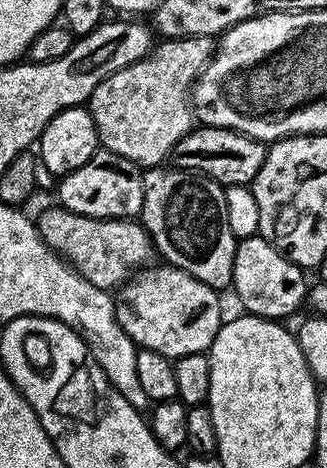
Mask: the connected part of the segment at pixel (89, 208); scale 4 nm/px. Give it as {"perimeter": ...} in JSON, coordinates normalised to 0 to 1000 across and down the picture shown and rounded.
{"perimeter":[[[306,316],[235,365],[205,370],[177,389],[177,436],[235,459],[272,459],[297,468],[413,468],[434,457],[443,400],[437,397],[440,363],[413,346],[370,331]]]}

